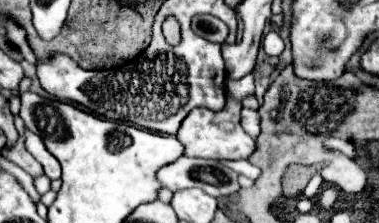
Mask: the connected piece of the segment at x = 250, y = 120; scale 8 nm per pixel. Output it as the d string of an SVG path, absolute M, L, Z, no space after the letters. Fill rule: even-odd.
M242 108L242 128L246 132L250 132L252 138L256 138L260 134L260 116L256 110Z

